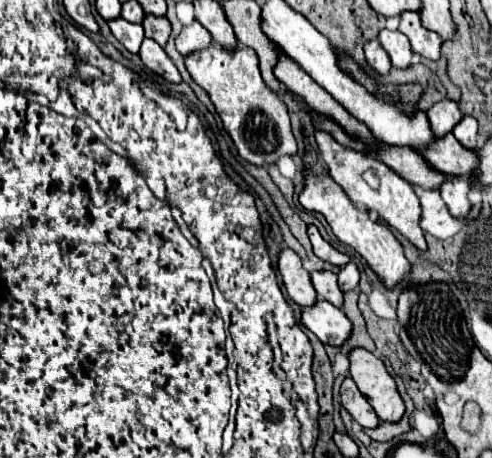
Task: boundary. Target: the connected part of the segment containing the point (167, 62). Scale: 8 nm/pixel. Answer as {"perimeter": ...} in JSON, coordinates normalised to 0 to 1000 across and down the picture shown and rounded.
{"perimeter":[[[303,81],[291,85],[287,107],[283,107],[283,124],[287,124],[287,133],[299,151],[315,155],[319,164],[335,168],[339,177],[348,177],[348,181],[368,181],[372,177],[360,146],[352,142],[352,133],[331,111],[331,103],[319,98],[315,90],[303,90]]]}

